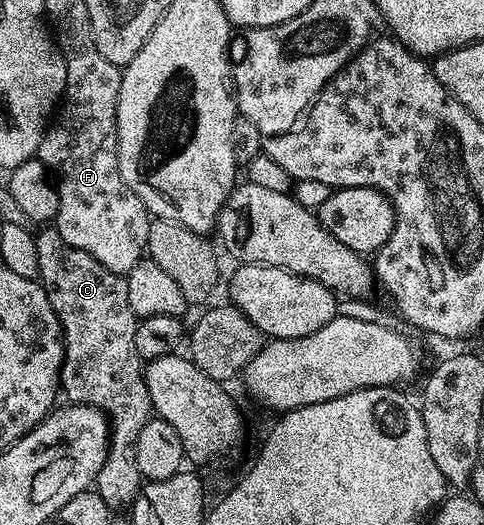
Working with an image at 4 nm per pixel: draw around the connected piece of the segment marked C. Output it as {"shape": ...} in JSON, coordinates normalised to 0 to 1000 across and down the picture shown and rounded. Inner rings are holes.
{"shape":[[[118,436],[81,438],[87,440],[74,446],[74,488],[83,493],[79,530],[128,621],[126,733],[161,735],[159,764],[211,783],[227,808],[227,851],[198,912],[198,939],[231,968],[267,966],[298,918],[281,884],[281,838],[298,808],[310,804],[318,771],[306,754],[293,680],[281,670],[287,608],[264,579],[264,541],[254,524],[215,510],[215,503],[182,488],[182,480],[149,472],[149,465],[120,448]]]}

